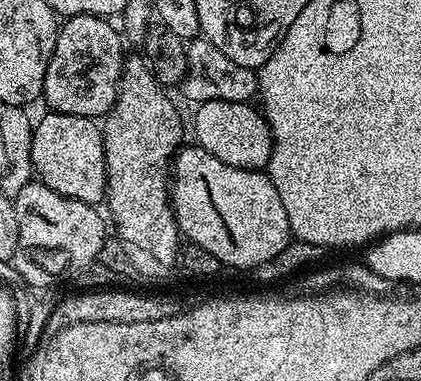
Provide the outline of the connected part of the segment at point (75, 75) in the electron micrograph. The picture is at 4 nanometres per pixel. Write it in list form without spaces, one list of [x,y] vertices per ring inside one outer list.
[[[102,16],[67,17],[59,25],[54,54],[46,66],[43,103],[48,103],[51,111],[62,114],[93,118],[107,116],[120,93],[124,48],[125,41],[111,19]]]

